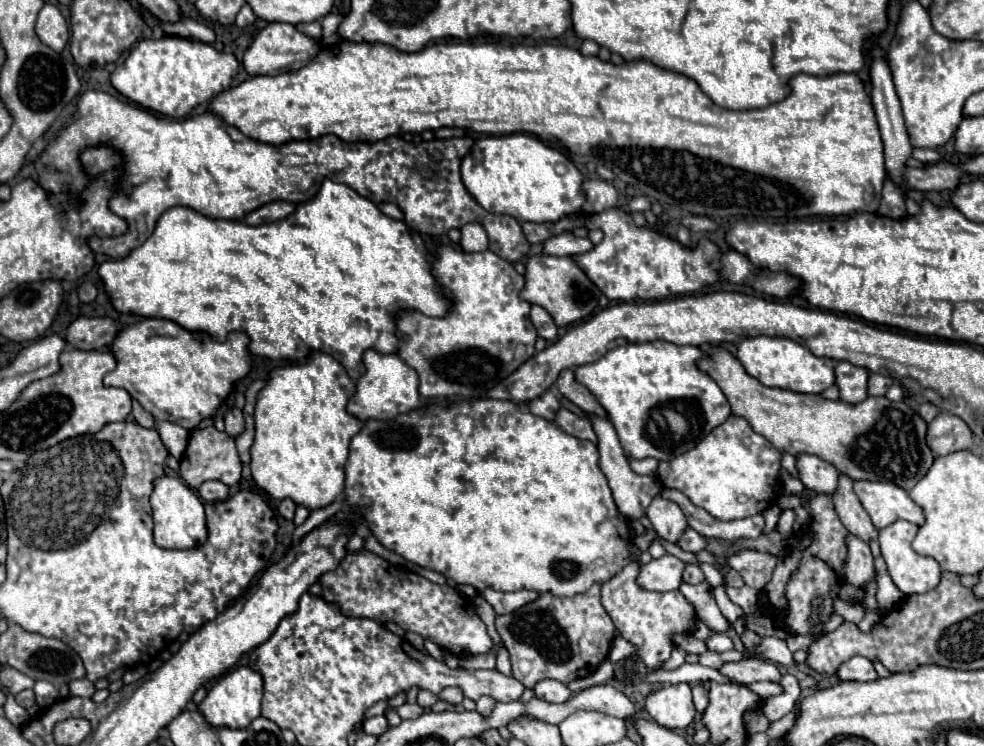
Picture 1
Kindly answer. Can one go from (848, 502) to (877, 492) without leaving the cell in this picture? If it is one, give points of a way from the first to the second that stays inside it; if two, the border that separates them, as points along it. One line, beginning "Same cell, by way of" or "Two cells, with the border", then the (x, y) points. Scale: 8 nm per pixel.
Two cells, with the border (853, 482), (854, 493), (858, 496), (866, 513), (870, 515), (874, 527), (879, 530)

